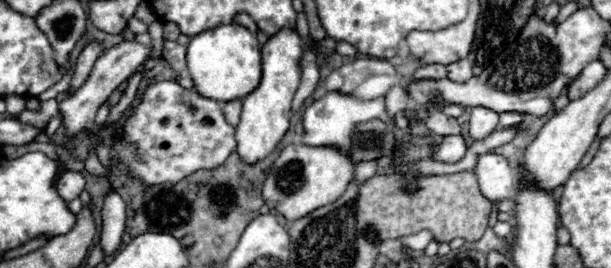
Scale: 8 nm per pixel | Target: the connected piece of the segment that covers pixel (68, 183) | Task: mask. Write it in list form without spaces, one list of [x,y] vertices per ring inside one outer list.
[[[64,172],[60,176],[58,184],[56,184],[56,190],[62,196],[62,200],[70,202],[70,200],[80,196],[80,192],[84,190],[84,184],[86,184],[86,180],[84,180],[82,174],[78,174],[78,172]]]

